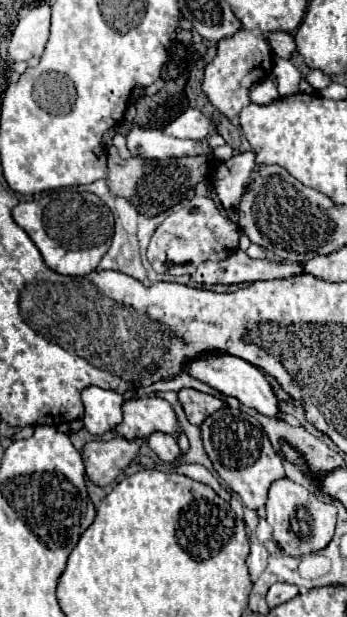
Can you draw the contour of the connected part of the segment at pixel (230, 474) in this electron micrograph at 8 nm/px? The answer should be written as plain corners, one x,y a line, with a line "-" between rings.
223,407
201,423
203,447
227,487
237,493
247,509
261,509
267,501
267,489
275,479
285,477
281,457
271,447
271,441
259,421
241,409

